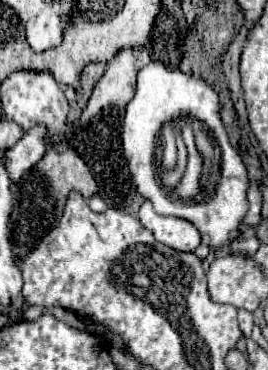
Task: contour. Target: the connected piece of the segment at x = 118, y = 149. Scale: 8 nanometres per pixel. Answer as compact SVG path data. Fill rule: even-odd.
M147 47L126 48L120 50L110 62L108 68L94 86L94 92L88 100L88 106L84 108L80 120L62 136L74 148L82 160L86 160L86 166L94 174L98 182L98 194L108 202L108 206L116 206L118 210L124 210L132 204L132 198L136 194L136 188L132 184L128 164L122 154L122 140L120 140L120 128L122 118L126 112L126 104L132 100L136 92L136 72L151 61Z

